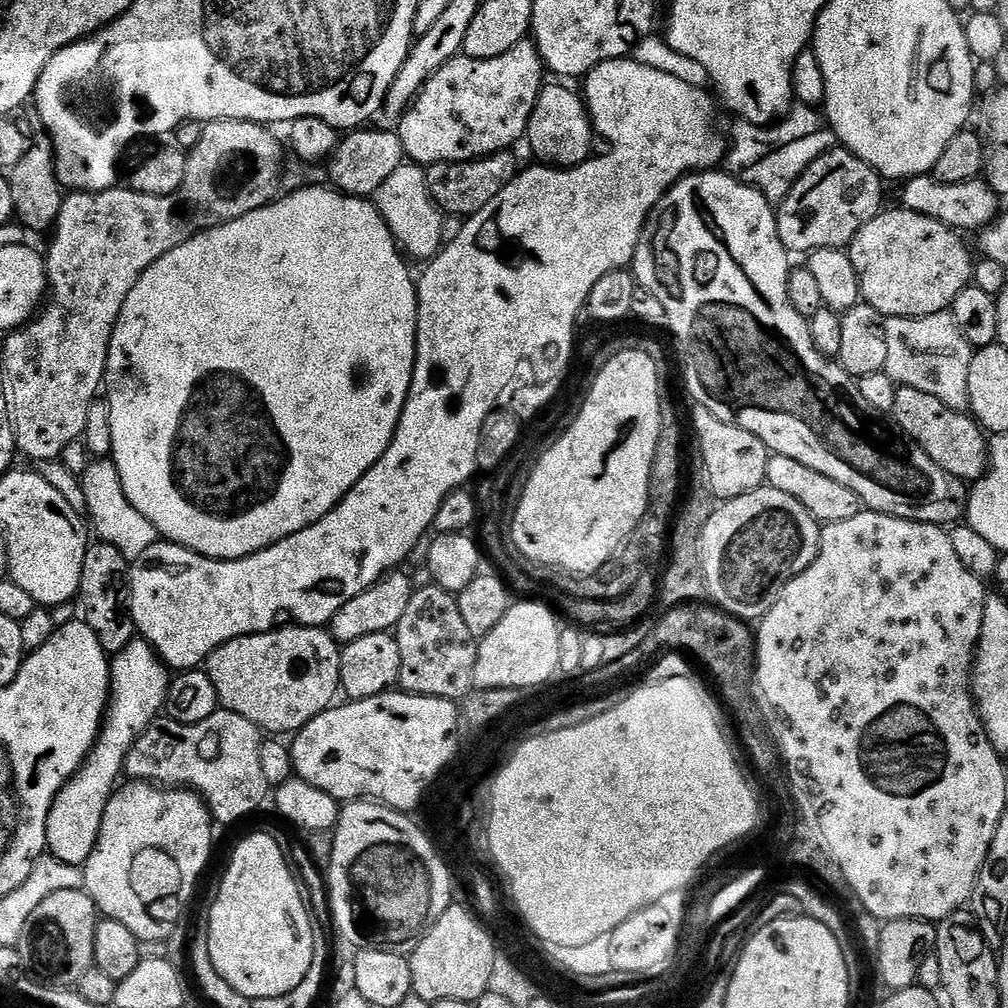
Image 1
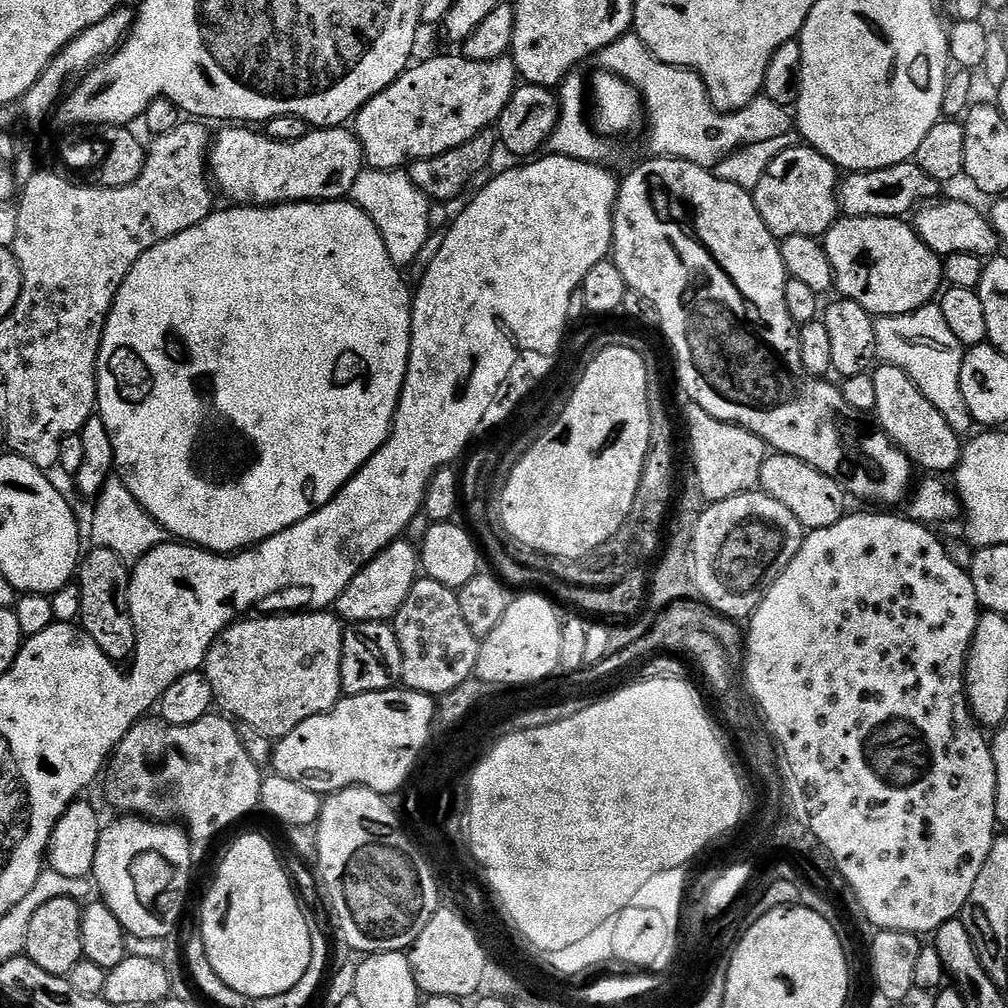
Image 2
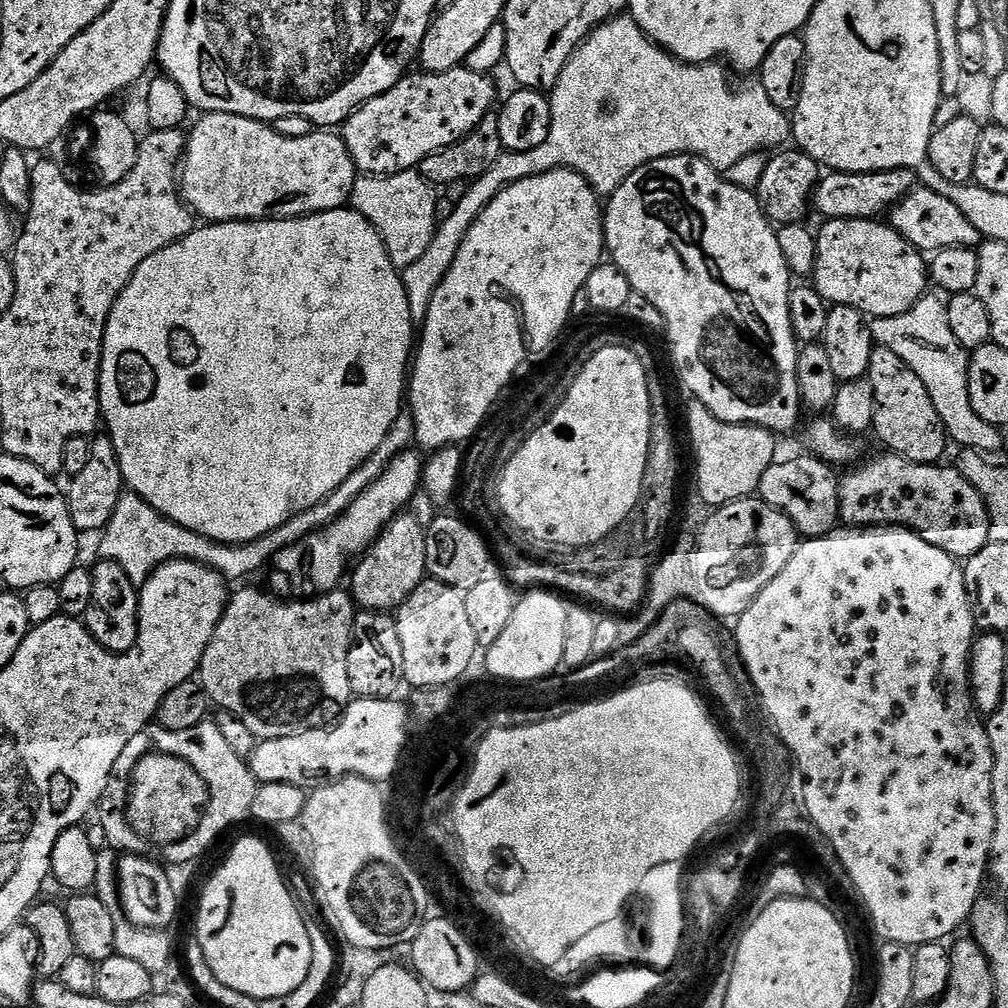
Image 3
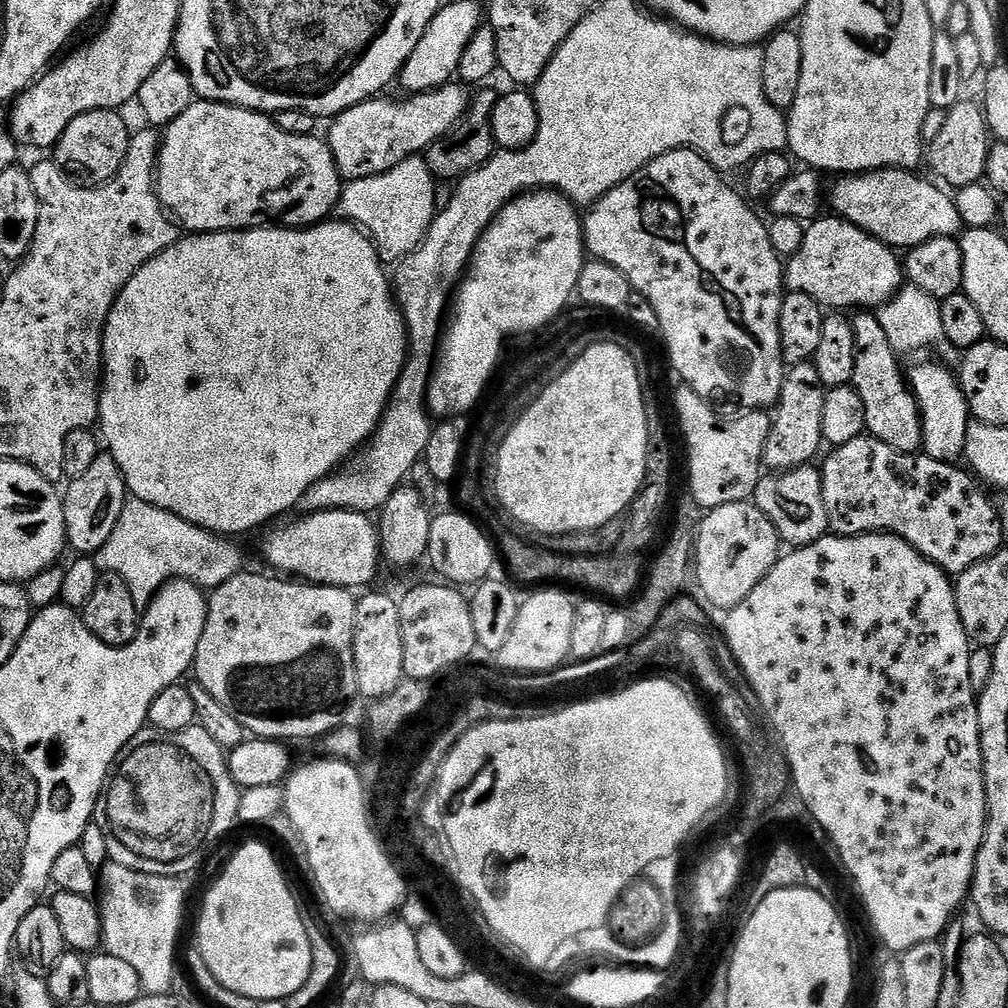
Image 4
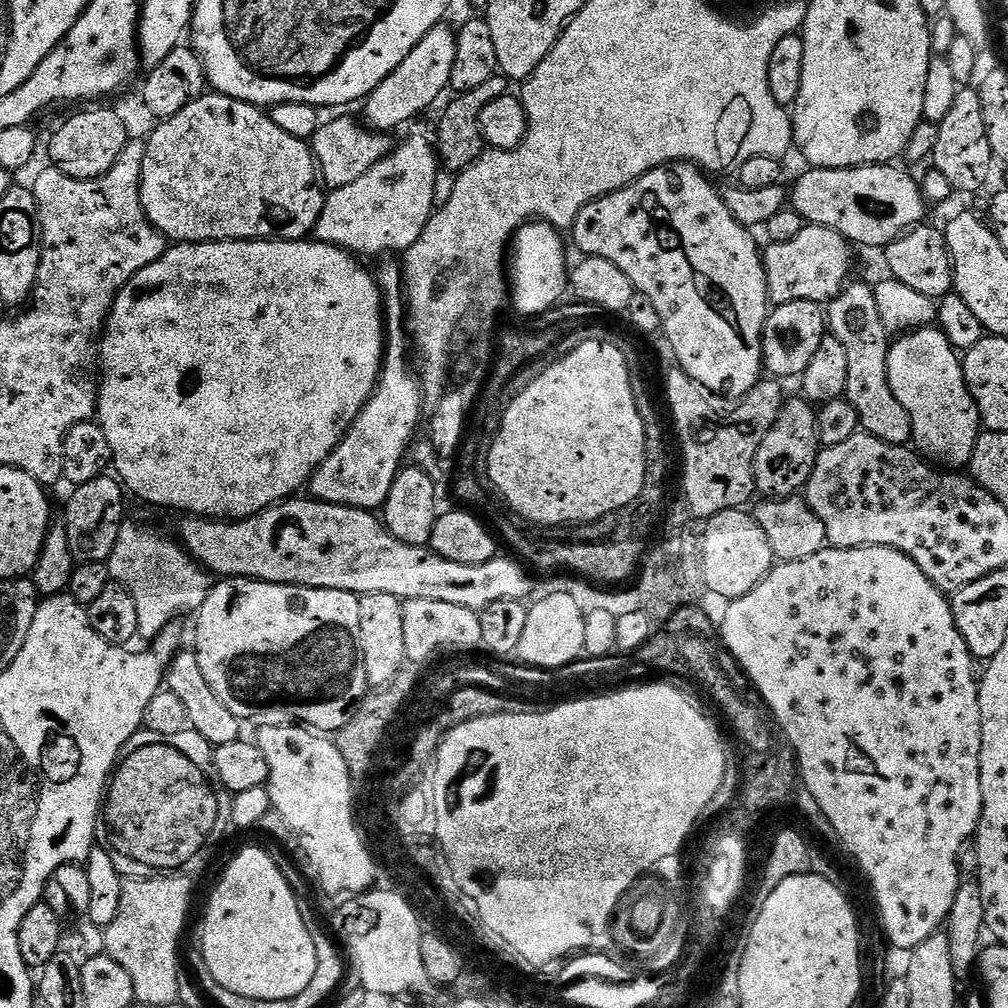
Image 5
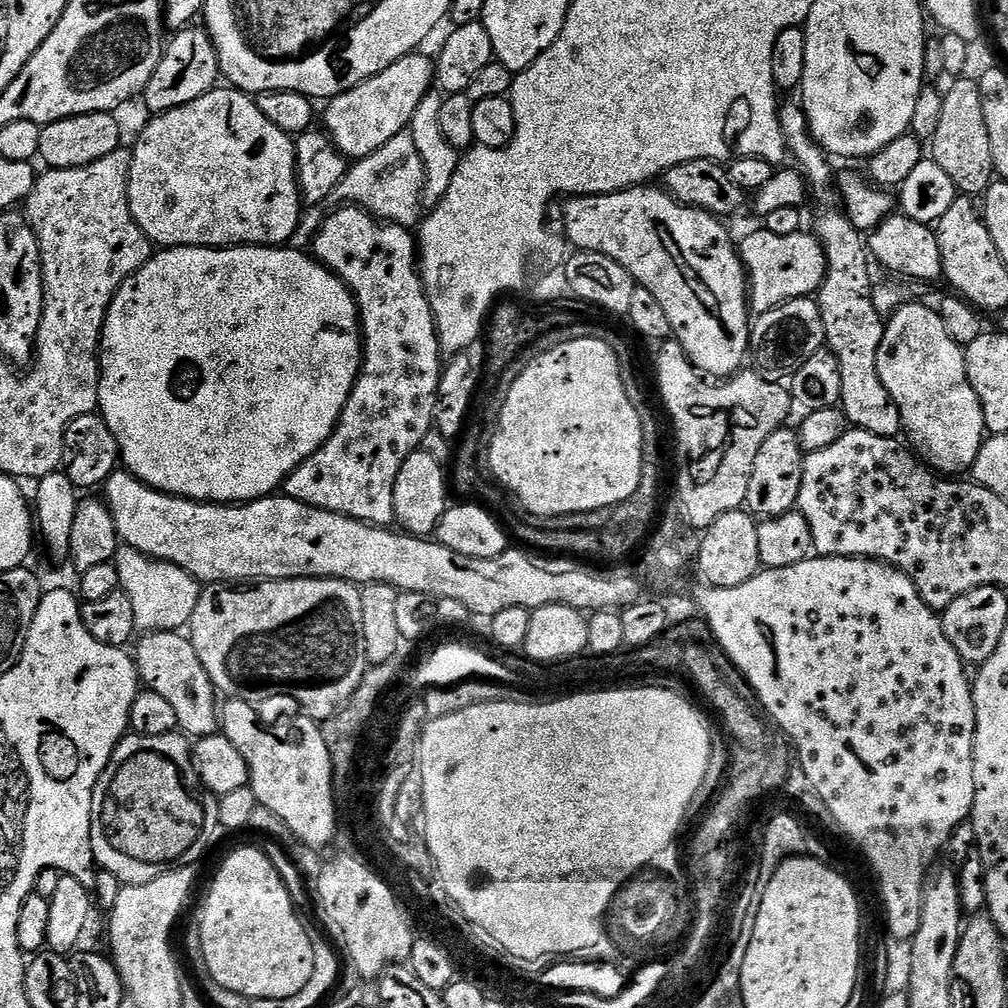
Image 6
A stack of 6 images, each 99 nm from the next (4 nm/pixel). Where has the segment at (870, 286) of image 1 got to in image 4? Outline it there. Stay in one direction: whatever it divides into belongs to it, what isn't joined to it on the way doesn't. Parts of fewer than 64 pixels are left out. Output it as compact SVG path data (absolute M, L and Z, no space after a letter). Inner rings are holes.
M824 214L811 221L805 227L798 254L786 260L787 287L810 294L828 310L879 309L900 291L905 280L901 257L893 249L835 214Z

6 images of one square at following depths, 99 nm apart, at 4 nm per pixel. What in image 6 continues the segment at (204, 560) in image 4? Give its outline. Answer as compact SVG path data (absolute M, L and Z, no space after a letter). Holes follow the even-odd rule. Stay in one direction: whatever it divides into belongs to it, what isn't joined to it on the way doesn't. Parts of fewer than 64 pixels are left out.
M127 546L116 549L114 563L120 579L119 591L130 598L134 622L141 633L180 632L191 625L194 606L198 606L202 591L201 581L182 570L182 566L174 566L168 560L147 556Z

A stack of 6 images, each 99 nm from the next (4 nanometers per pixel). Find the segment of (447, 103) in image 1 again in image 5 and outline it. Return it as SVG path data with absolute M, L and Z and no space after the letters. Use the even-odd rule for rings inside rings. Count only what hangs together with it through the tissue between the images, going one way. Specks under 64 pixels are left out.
M340 116L337 120L325 119L319 130L312 135L312 156L316 159L316 171L325 189L350 186L350 182L362 178L362 174L366 174L370 166L374 166L383 156L388 155L394 147L391 135L373 130L357 120L351 120L348 116Z

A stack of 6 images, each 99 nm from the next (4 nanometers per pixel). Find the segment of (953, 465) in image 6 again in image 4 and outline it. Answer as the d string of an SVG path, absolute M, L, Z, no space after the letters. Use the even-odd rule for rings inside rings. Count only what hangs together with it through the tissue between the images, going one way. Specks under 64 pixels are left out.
M924 360L921 364L914 365L912 369L907 369L906 380L912 395L916 398L916 405L920 408L924 435L923 455L950 464L963 457L970 413L959 379L954 375L953 369L951 372L948 366L933 360Z

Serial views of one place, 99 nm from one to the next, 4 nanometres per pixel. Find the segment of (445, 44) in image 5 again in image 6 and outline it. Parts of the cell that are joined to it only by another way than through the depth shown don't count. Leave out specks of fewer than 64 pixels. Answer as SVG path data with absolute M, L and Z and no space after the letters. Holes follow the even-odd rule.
M417 50L409 56L403 56L366 82L327 101L325 108L328 109L322 112L322 128L344 156L353 161L362 160L386 146L386 142L390 142L394 134L409 127L414 118L414 110L418 110L418 102L422 102L422 98L433 91L436 78L433 57L423 56L422 53L423 51Z

